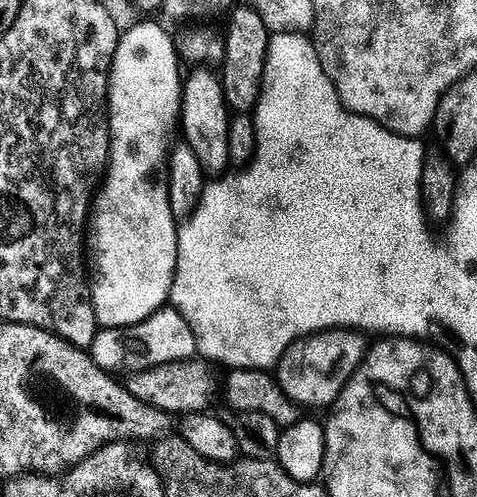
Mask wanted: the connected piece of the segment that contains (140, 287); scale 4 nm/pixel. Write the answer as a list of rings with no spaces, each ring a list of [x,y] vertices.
[[[144,20],[141,26],[133,30],[125,29],[120,39],[114,67],[114,85],[110,90],[110,110],[115,115],[112,161],[106,175],[106,185],[94,202],[96,266],[100,269],[98,310],[103,321],[112,328],[139,326],[165,309],[174,294],[176,263],[180,261],[180,230],[172,210],[168,187],[163,181],[152,182],[152,177],[159,172],[163,162],[165,165],[169,161],[168,137],[181,121],[184,82],[182,74],[180,76],[180,54],[176,51],[175,40],[152,21],[156,20]]]

